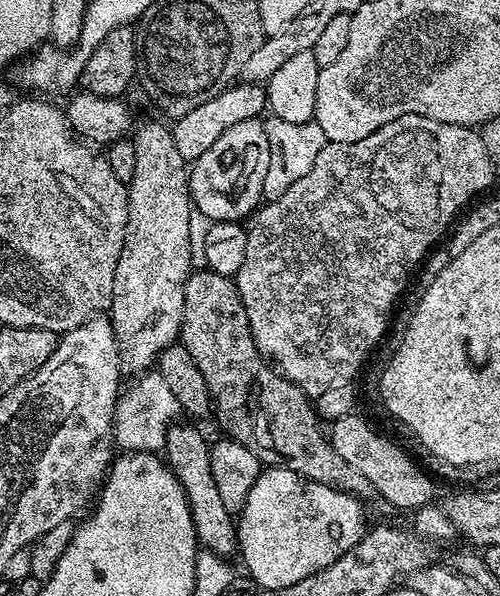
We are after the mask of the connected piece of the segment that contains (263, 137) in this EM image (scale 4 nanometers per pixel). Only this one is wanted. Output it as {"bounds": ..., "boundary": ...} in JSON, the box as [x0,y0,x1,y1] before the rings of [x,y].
{"bounds":[208,118,269,222],"boundary":[[[258,118],[240,120],[240,124],[232,124],[216,144],[208,152],[210,158],[210,208],[208,215],[211,222],[242,222],[249,219],[259,209],[263,201],[262,189],[269,164],[269,140],[264,125]]]}

